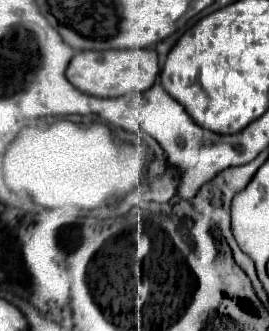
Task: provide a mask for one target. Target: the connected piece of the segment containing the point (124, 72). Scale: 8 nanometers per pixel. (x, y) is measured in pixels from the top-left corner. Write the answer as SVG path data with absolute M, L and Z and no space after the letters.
M84 50L72 58L66 70L68 80L80 92L98 98L116 98L130 92L146 92L146 88L150 88L156 82L158 74L160 66L156 50Z

